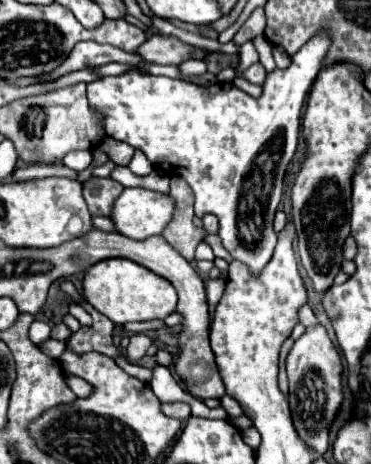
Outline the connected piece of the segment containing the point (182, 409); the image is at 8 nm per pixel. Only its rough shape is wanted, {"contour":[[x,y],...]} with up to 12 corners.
{"contour":[[162,402],[160,408],[170,418],[190,418],[190,404]]}

